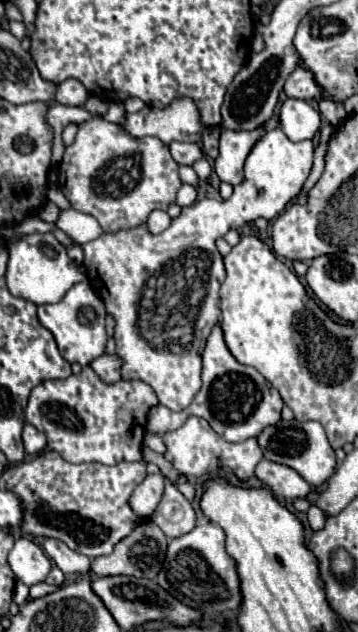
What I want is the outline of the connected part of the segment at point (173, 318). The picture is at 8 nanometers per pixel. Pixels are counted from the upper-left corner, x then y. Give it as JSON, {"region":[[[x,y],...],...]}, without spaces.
{"region":[[[280,128],[264,132],[262,138],[252,146],[244,162],[244,180],[234,186],[228,200],[200,200],[192,206],[182,208],[180,216],[160,232],[150,234],[146,224],[120,232],[104,232],[100,238],[82,244],[84,250],[84,270],[90,278],[92,288],[100,294],[106,304],[106,312],[114,318],[114,342],[116,356],[122,360],[122,380],[142,380],[154,388],[158,402],[174,412],[190,406],[194,394],[198,392],[202,380],[202,350],[212,328],[220,320],[218,290],[224,280],[222,256],[216,248],[216,238],[222,238],[230,228],[238,228],[256,218],[274,220],[292,198],[296,198],[310,174],[314,160],[312,140],[292,142]]]}

